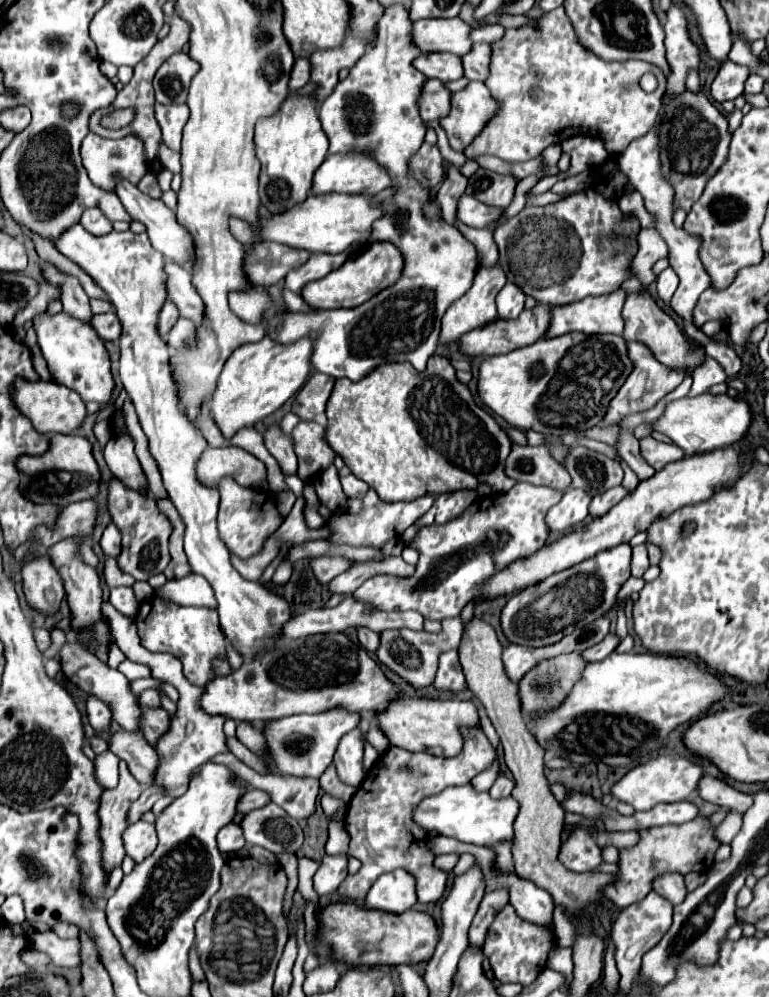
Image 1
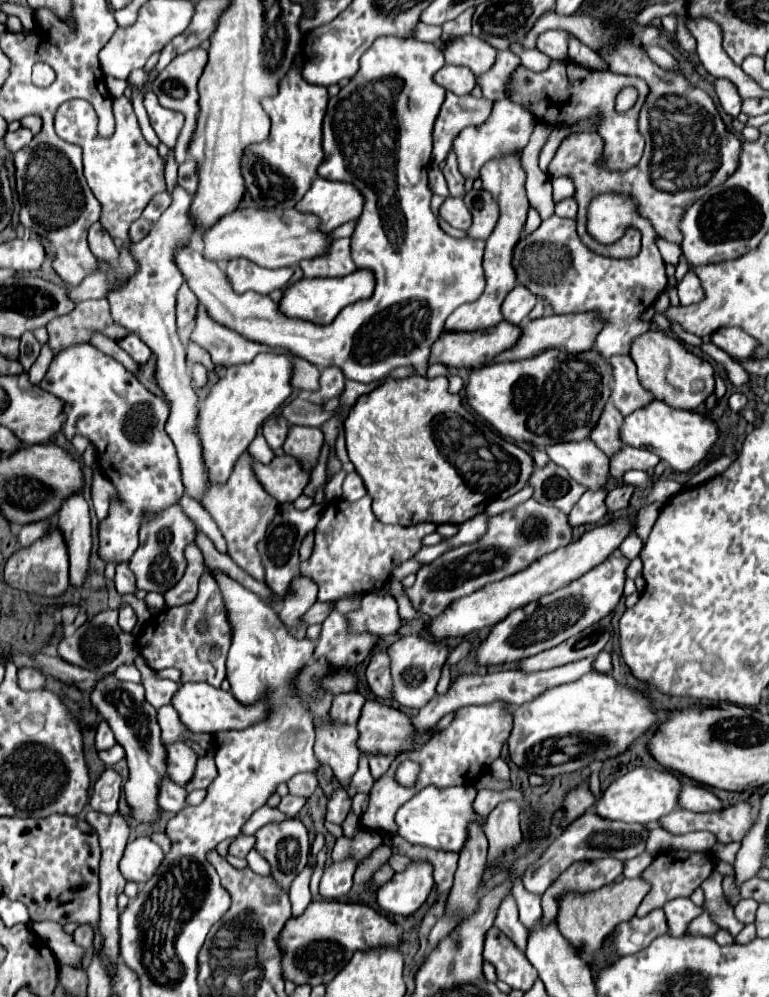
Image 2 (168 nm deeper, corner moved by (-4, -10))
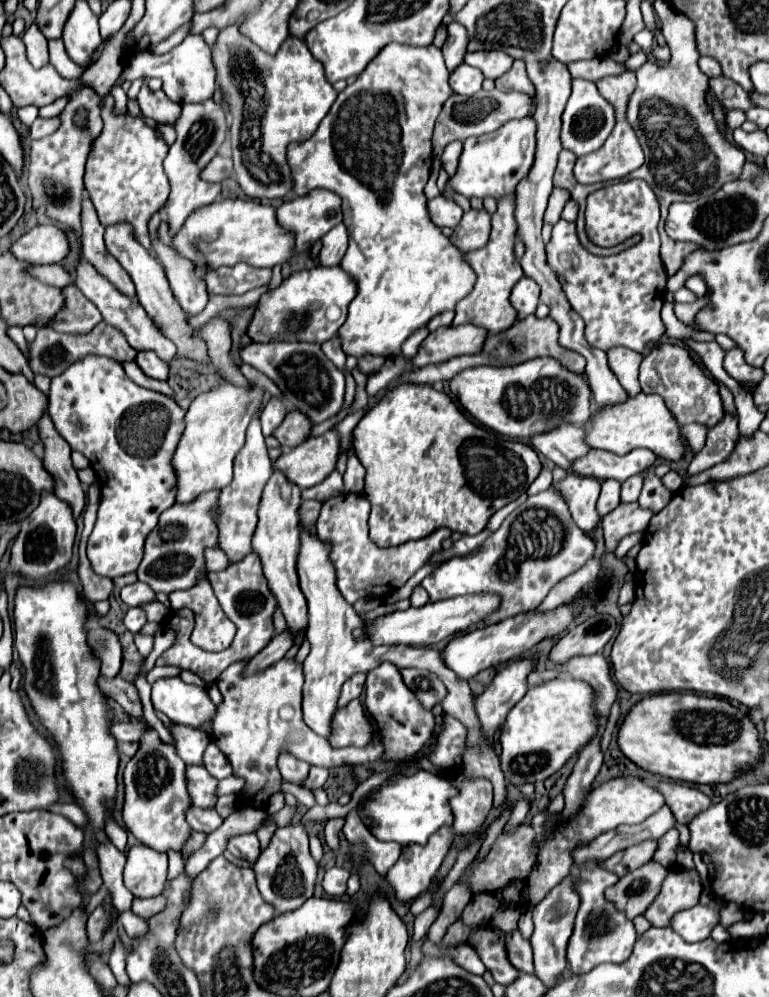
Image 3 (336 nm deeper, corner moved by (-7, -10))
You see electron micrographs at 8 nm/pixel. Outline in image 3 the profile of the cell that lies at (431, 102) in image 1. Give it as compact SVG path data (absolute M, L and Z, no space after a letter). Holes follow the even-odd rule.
M480 90L476 96L460 96L460 94L452 94L438 120L436 120L436 128L434 128L434 138L432 138L432 146L434 146L434 156L440 158L444 148L452 142L452 140L466 140L468 136L482 136L488 132L494 132L496 128L500 128L502 124L506 124L508 120L514 118L524 118L532 114L532 106L530 106L530 98L526 94L520 92L500 92L500 90Z

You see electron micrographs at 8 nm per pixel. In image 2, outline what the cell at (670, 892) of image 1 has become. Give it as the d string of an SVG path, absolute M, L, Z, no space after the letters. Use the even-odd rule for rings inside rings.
M677 898L665 904L665 916L671 936L683 936L687 932L687 926L703 912L703 908L695 906L689 898Z

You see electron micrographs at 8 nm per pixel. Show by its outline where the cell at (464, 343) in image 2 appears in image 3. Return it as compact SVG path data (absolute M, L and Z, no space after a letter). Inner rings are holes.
M474 324L438 328L422 342L416 358L412 358L412 364L416 368L424 368L430 364L448 362L448 358L452 360L456 356L472 356L484 348L486 338L488 332L484 332L484 328L476 328Z

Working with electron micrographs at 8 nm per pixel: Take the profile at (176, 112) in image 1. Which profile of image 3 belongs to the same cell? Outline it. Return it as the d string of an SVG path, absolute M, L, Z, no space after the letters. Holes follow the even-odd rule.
M148 84L142 86L138 94L138 104L142 110L142 116L152 118L156 124L166 124L166 126L176 126L176 116L180 116L180 104L170 102L162 90L152 92Z

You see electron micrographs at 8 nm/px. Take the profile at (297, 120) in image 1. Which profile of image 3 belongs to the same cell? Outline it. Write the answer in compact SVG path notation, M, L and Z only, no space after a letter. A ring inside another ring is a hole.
M240 22L222 30L212 50L218 70L216 84L224 90L224 100L232 116L230 136L232 136L232 158L234 158L236 180L250 198L260 198L260 200L288 198L292 196L292 170L288 168L288 158L286 158L288 144L308 140L308 136L316 132L316 126L320 126L322 118L328 114L338 92L324 78L322 64L310 54L304 40L290 36L276 56L268 56L248 38L244 38L238 32L238 26Z

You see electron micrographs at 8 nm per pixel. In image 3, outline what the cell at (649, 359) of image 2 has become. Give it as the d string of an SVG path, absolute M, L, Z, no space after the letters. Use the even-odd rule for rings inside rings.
M656 344L644 356L640 364L640 386L642 392L660 394L680 426L690 422L702 422L706 426L714 426L724 416L718 384L704 374L704 370L690 358L688 350L680 344Z

